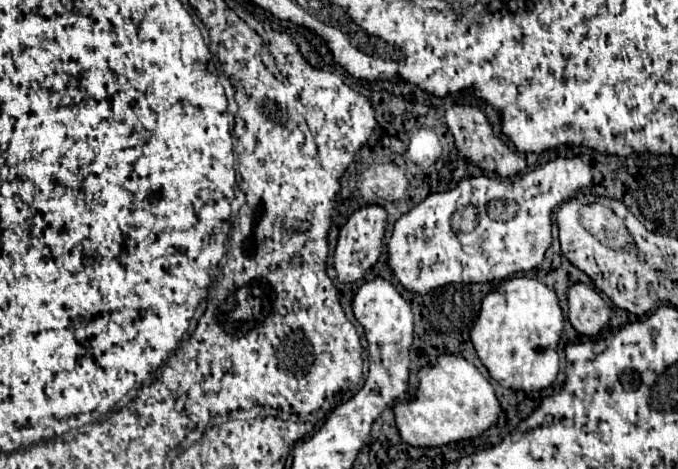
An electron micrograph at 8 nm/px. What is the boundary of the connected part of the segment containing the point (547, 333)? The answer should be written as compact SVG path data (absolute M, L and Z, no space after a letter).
M511 277L485 295L479 319L471 329L471 341L481 363L489 369L491 377L499 385L515 389L515 391L541 391L549 387L559 373L557 345L561 341L563 327L565 327L565 317L559 307L559 297L553 289L549 289L537 279Z

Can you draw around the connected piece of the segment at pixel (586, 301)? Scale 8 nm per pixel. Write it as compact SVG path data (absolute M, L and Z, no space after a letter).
M581 283L569 289L569 321L581 335L597 335L609 319L611 309L595 289Z

